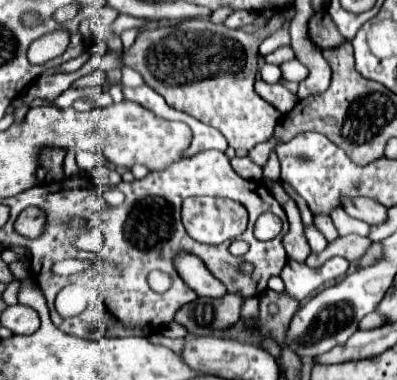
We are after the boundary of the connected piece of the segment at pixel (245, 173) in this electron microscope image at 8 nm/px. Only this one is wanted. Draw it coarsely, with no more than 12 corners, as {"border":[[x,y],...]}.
{"border":[[249,157],[230,160],[233,170],[244,179],[259,181],[262,167]]}

